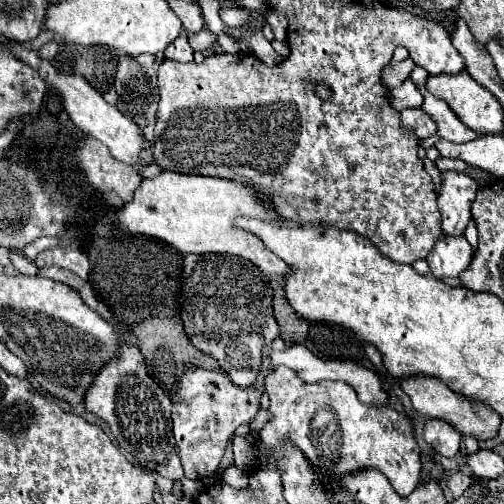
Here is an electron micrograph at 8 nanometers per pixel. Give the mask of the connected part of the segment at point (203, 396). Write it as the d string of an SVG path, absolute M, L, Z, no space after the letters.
M191 368L181 380L181 388L173 398L173 436L179 446L179 458L185 478L197 480L215 474L223 452L237 426L251 422L259 410L261 392L257 388L239 388L225 374L213 370Z

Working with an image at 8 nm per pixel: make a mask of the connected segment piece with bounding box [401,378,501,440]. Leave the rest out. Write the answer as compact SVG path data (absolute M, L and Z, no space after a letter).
M401 378L401 390L411 398L415 410L425 418L439 418L449 422L463 436L475 436L477 440L491 440L499 434L499 414L481 406L477 402L465 402L465 398L457 398L445 382L437 382L437 378Z

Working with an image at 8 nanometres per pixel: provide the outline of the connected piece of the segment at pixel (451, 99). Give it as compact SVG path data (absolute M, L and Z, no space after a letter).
M463 70L463 72L457 72L457 74L429 76L425 86L427 86L429 94L445 100L449 104L449 108L457 114L457 118L465 126L469 126L471 130L475 130L479 134L501 134L501 130L503 130L503 108L501 108L499 100L487 88L483 88L479 82L475 82L469 76L469 72Z

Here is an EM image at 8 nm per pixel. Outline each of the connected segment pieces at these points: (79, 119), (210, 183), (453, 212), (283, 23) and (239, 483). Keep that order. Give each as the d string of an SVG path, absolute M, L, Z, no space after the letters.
M15 42L15 44L9 44L9 48L11 48L23 62L27 62L29 66L35 66L35 70L45 78L45 82L47 82L49 86L53 86L53 88L57 88L57 90L61 92L65 110L67 110L69 118L75 122L77 128L81 128L83 132L87 132L87 134L91 134L93 138L101 140L101 142L109 148L109 152L111 152L117 160L121 160L123 164L133 166L133 164L141 162L141 156L139 156L139 154L143 152L145 138L143 138L139 126L137 126L133 120L125 118L115 106L109 106L109 104L105 102L105 98L103 98L85 78L81 78L81 76L61 76L61 74L57 74L55 68L53 68L49 62L45 62L35 50L27 48L25 44L17 44L17 42Z
M163 170L155 178L143 178L141 186L135 190L133 200L125 202L123 208L117 210L117 228L129 234L157 238L181 254L235 254L253 262L265 274L281 280L289 272L285 264L271 250L267 250L267 246L255 234L237 230L233 226L233 220L243 214L269 218L269 222L279 218L273 208L261 206L261 202L257 202L257 198L253 198L253 194L249 194L249 190L237 182Z
M443 172L443 186L437 198L443 232L447 236L463 236L471 220L469 206L477 194L477 182L461 172Z
M271 10L267 12L267 24L273 28L273 34L275 34L275 40L281 40L285 42L287 40L287 18L281 16L277 10Z
M231 465L225 470L223 481L235 488L245 488L249 482L249 476L246 471Z

